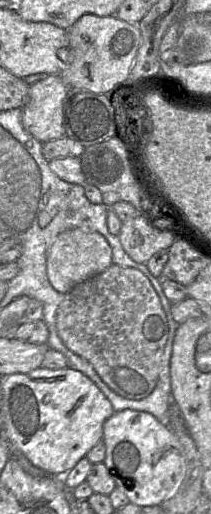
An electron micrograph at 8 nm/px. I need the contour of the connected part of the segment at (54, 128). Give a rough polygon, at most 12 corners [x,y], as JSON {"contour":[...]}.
{"contour":[[60,75],[30,85],[22,124],[41,143],[66,136]]}

